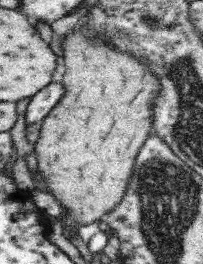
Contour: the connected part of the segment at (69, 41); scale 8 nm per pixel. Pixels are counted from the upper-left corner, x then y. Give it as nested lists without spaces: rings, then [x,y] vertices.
[[[76,24],[71,33],[59,41],[65,65],[61,79],[65,93],[41,121],[34,152],[36,171],[45,179],[49,194],[65,209],[64,217],[59,218],[61,226],[73,233],[81,226],[99,223],[125,195],[135,157],[152,132],[150,102],[159,93],[160,86],[149,67],[141,65],[141,61],[135,61],[133,55],[117,51],[101,33],[89,35],[87,27]]]

